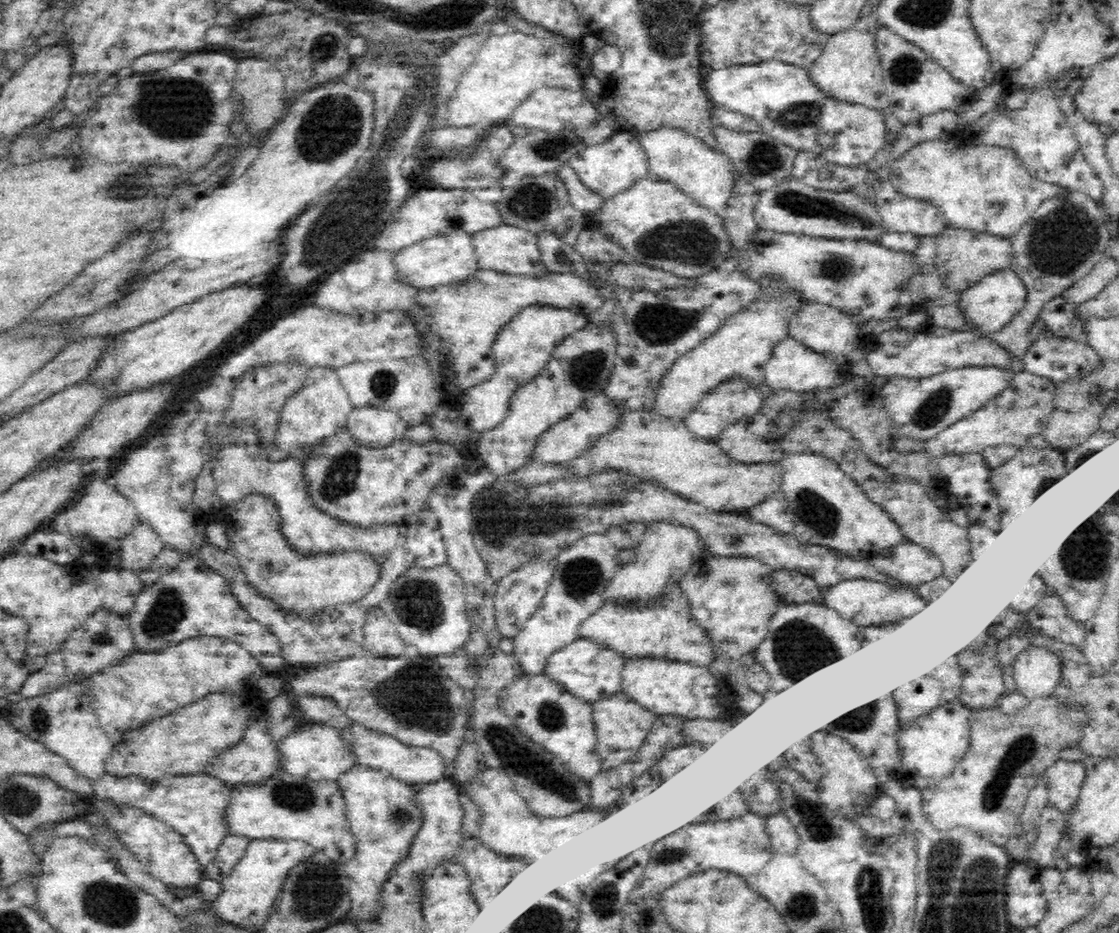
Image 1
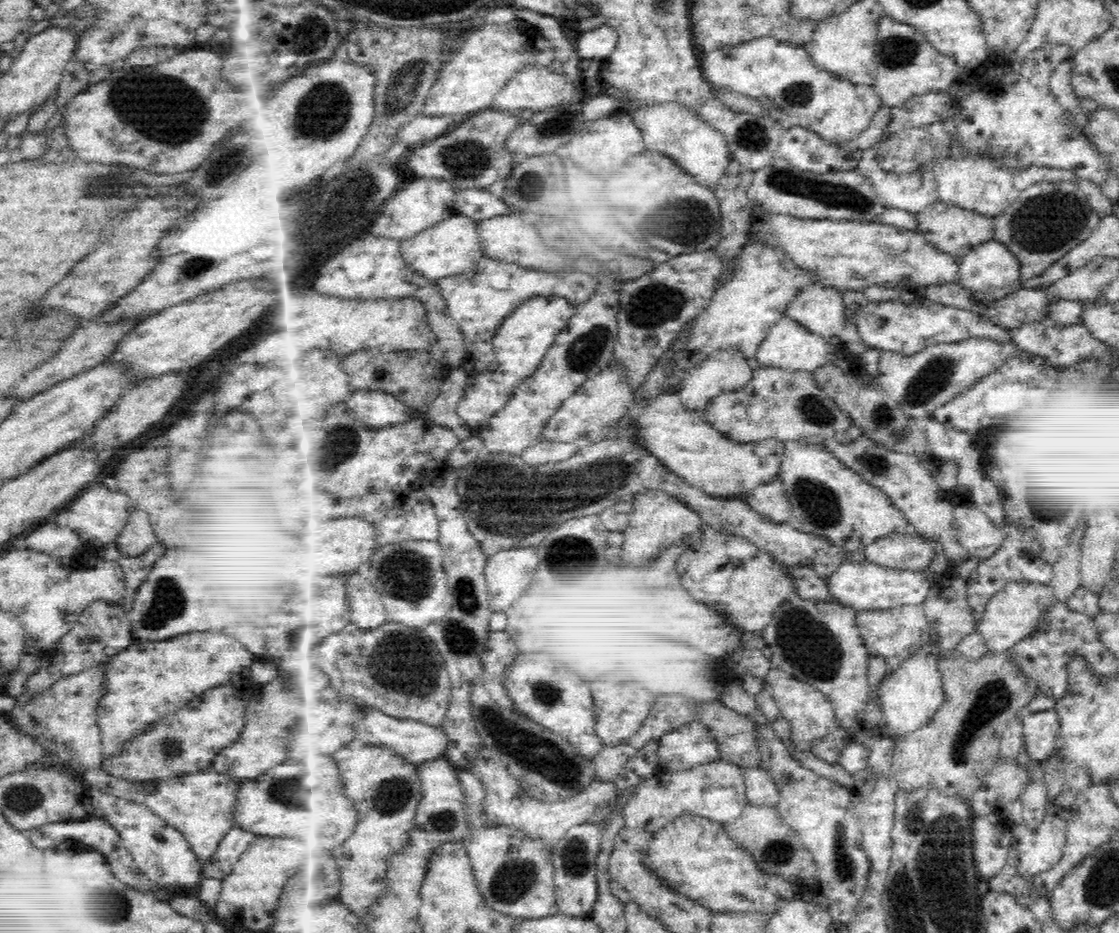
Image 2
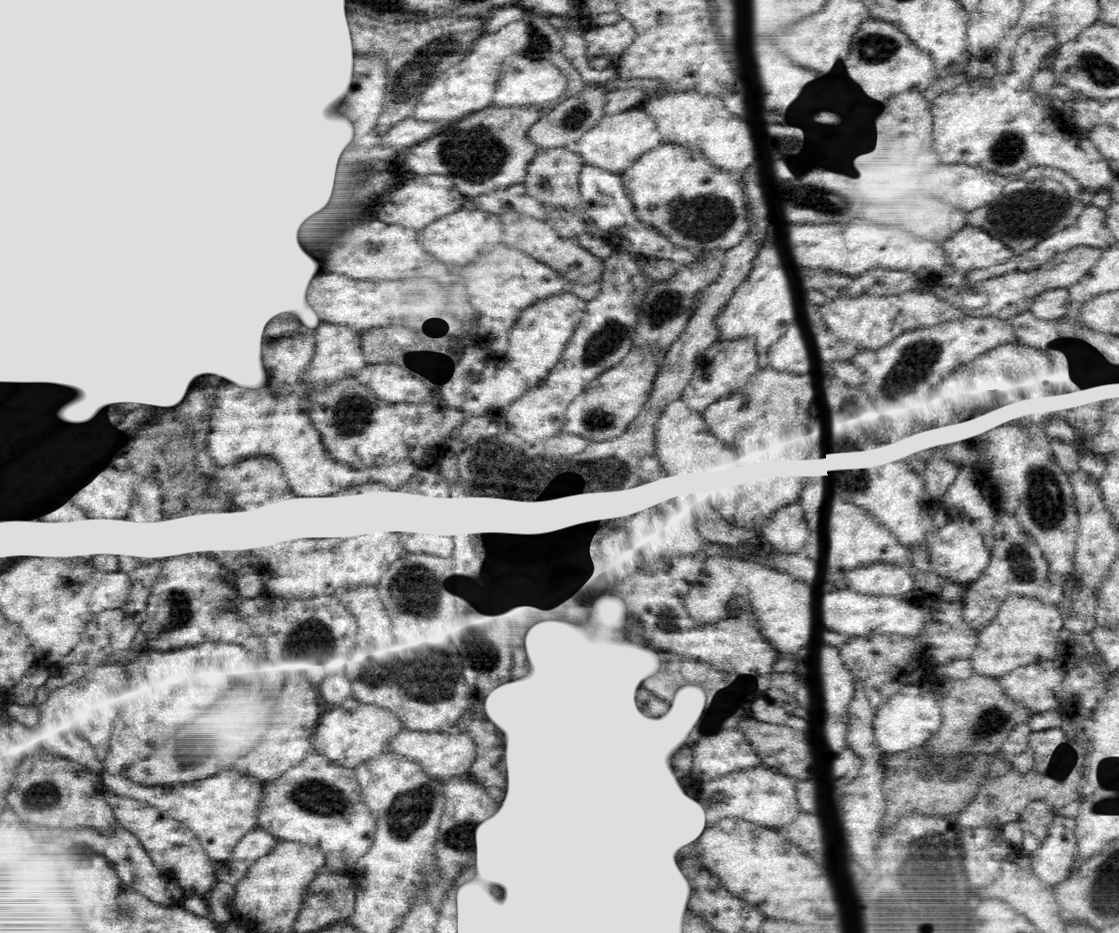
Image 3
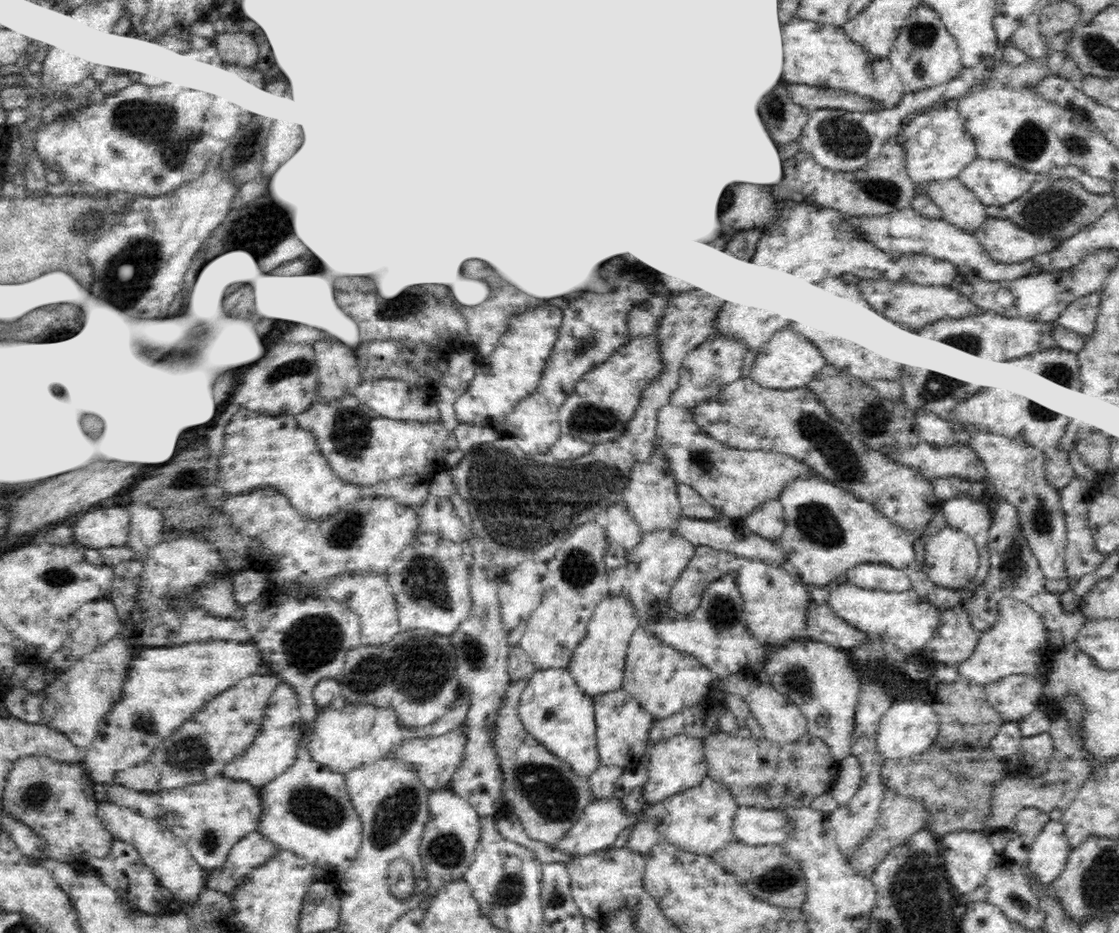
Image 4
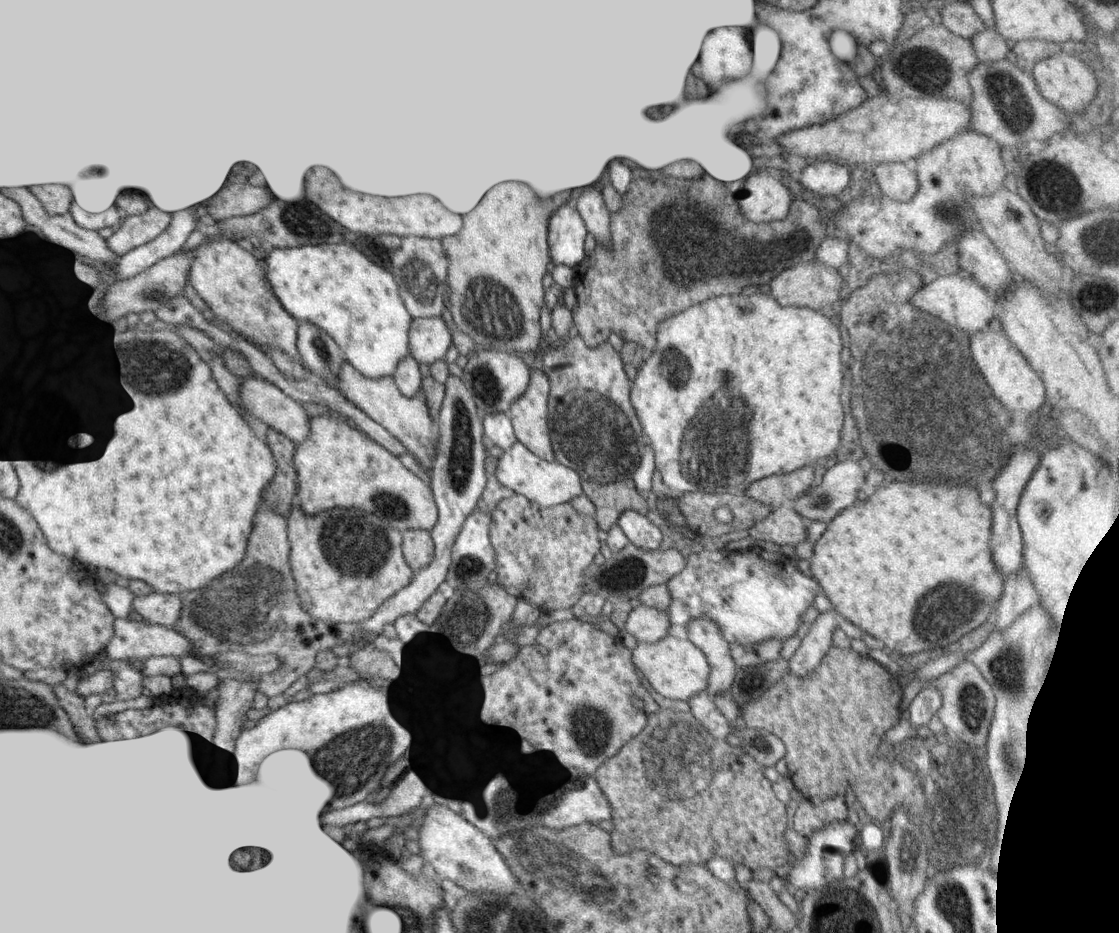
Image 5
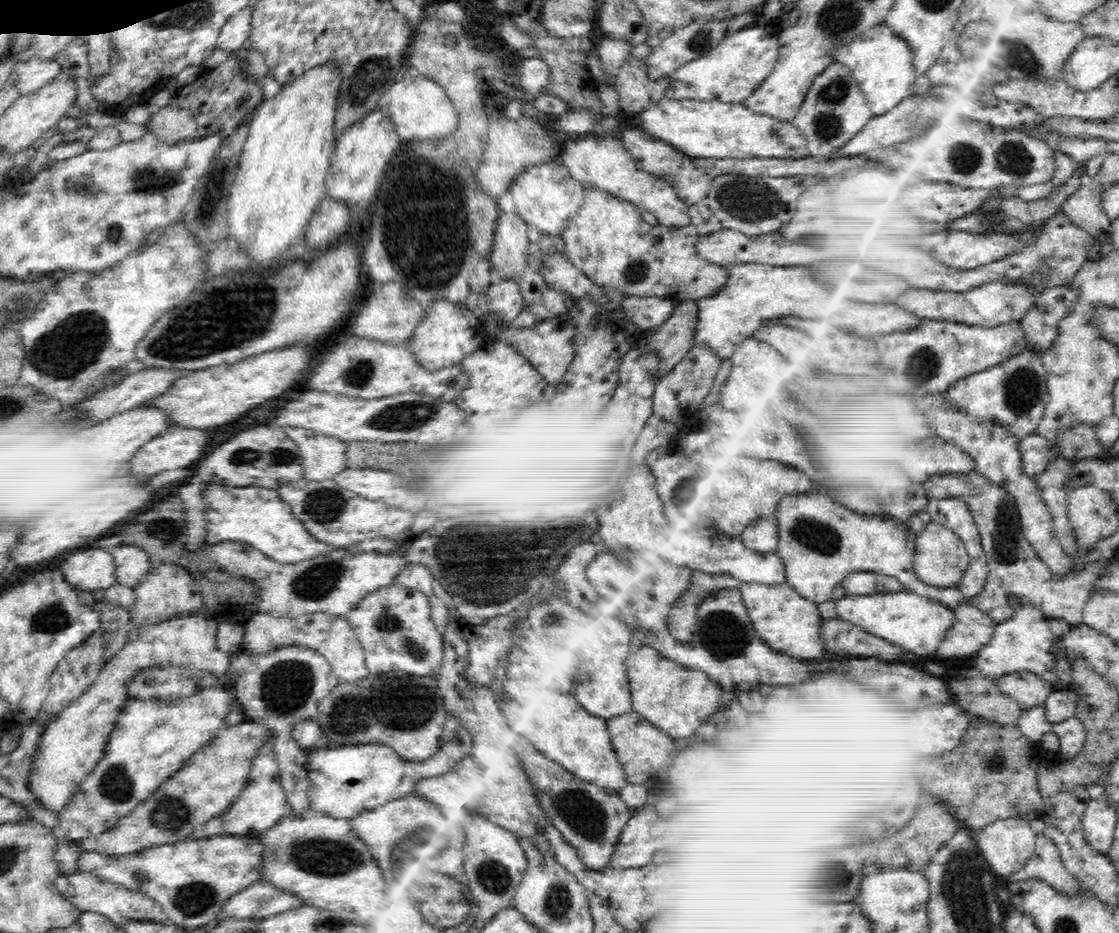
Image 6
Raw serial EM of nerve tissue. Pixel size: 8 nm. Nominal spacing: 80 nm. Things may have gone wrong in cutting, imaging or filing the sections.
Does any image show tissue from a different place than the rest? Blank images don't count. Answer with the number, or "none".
5

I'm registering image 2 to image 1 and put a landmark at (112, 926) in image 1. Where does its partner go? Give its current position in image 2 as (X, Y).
(110, 927)

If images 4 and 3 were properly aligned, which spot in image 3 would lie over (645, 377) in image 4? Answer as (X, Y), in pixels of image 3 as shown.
(663, 373)

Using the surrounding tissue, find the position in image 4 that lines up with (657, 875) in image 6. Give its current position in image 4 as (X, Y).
(619, 858)

